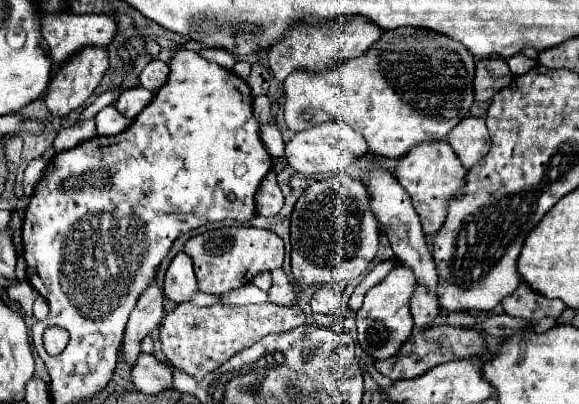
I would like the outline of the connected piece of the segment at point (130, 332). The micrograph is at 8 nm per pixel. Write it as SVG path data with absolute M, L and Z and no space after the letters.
M151 282L145 292L139 296L127 328L125 328L125 338L123 338L123 350L125 350L125 360L131 366L135 362L135 356L141 352L139 344L141 340L161 324L163 318L163 292L157 282Z

